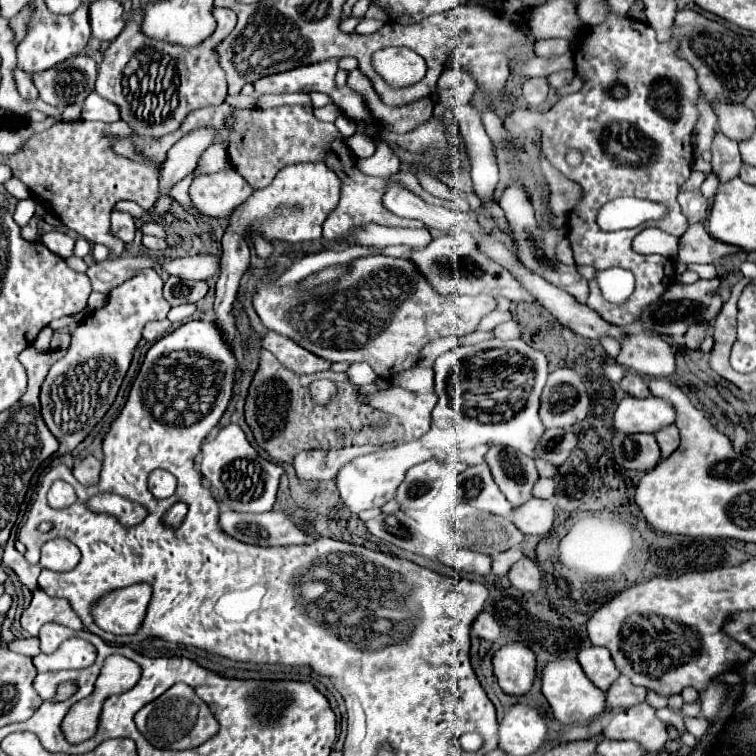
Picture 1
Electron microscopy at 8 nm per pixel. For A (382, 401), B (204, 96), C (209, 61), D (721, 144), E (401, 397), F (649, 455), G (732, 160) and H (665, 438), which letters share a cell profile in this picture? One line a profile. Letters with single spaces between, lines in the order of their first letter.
A E
B C
D G
F
H

